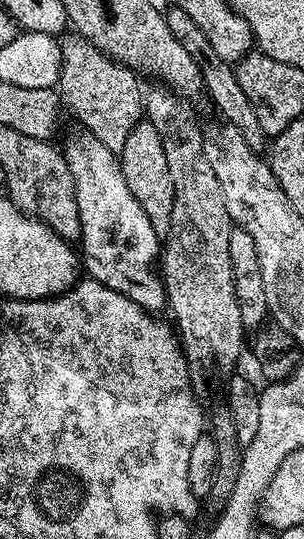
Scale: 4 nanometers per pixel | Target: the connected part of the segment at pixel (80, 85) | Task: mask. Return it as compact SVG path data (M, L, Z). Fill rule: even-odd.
M65 35L59 41L58 95L63 107L67 111L69 108L80 119L87 135L98 138L98 142L102 142L106 150L119 154L126 146L126 137L130 130L142 118L142 84L136 81L137 73L131 67L113 60L86 37L71 35Z

